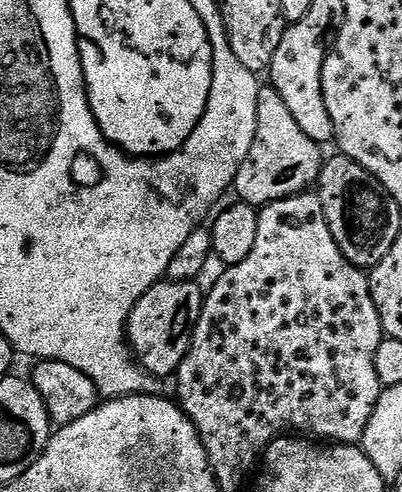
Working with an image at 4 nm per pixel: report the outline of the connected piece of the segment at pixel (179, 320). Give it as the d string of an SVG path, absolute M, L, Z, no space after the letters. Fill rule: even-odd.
M159 281L130 310L128 343L142 367L152 375L170 377L190 352L190 342L202 315L204 291L194 281ZM168 282L168 283L166 283ZM170 375L170 376L166 376Z

